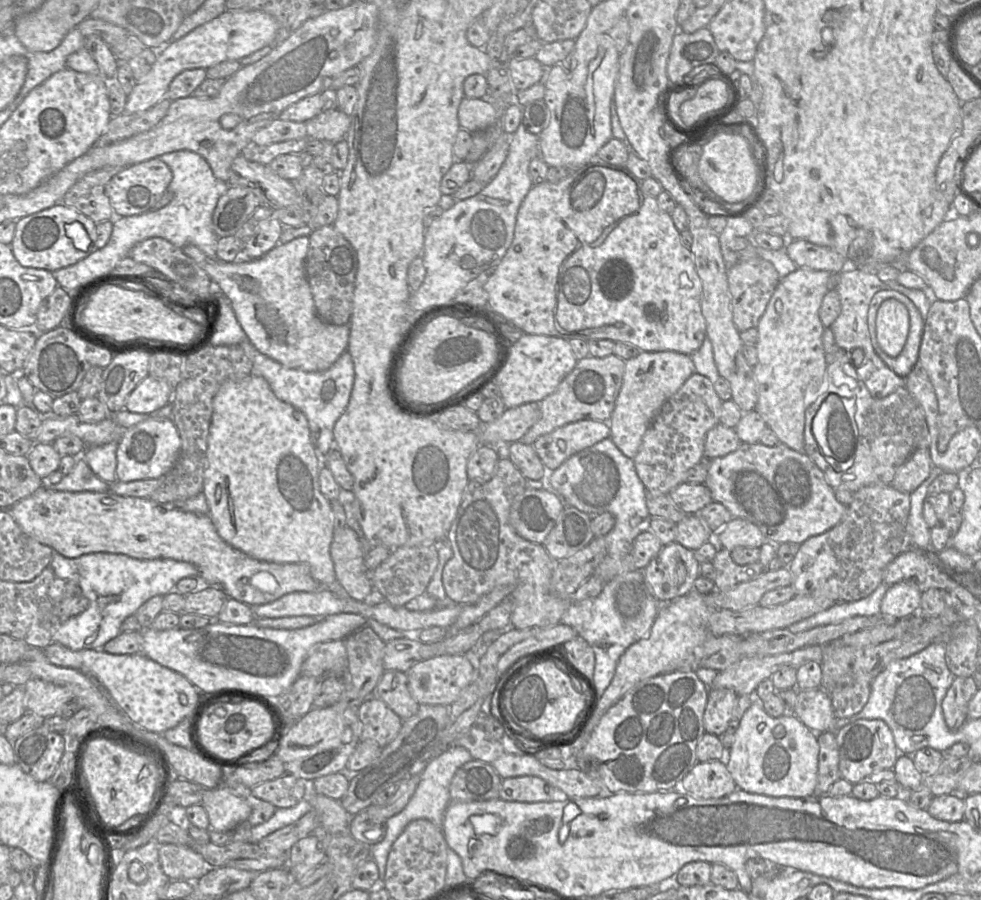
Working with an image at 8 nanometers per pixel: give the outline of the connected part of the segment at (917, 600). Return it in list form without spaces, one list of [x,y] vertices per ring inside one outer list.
[[[914,583],[890,585],[882,599],[880,614],[884,618],[903,619],[920,611],[922,592]]]

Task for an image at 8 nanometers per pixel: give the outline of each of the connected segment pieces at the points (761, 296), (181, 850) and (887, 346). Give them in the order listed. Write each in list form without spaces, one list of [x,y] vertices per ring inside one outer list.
[[[760,257],[739,259],[735,265],[728,268],[727,278],[735,326],[740,332],[757,327],[780,280],[776,268],[771,262]]]
[[[163,844],[159,848],[159,861],[163,872],[168,876],[170,880],[186,880],[186,881],[196,881],[202,876],[204,876],[212,868],[220,867],[211,867],[204,858],[191,848],[179,844]]]
[[[895,298],[884,300],[876,316],[876,338],[880,348],[890,357],[903,350],[910,328],[906,306]]]

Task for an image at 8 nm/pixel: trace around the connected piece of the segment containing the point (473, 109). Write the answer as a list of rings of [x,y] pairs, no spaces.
[[[464,97],[458,108],[458,121],[462,129],[475,133],[496,122],[496,111],[484,99]]]

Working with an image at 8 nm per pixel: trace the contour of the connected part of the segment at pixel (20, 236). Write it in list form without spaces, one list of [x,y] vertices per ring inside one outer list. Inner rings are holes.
[[[61,202],[16,220],[15,235],[10,246],[13,255],[22,266],[55,272],[76,264],[97,250],[96,226],[92,219]]]

